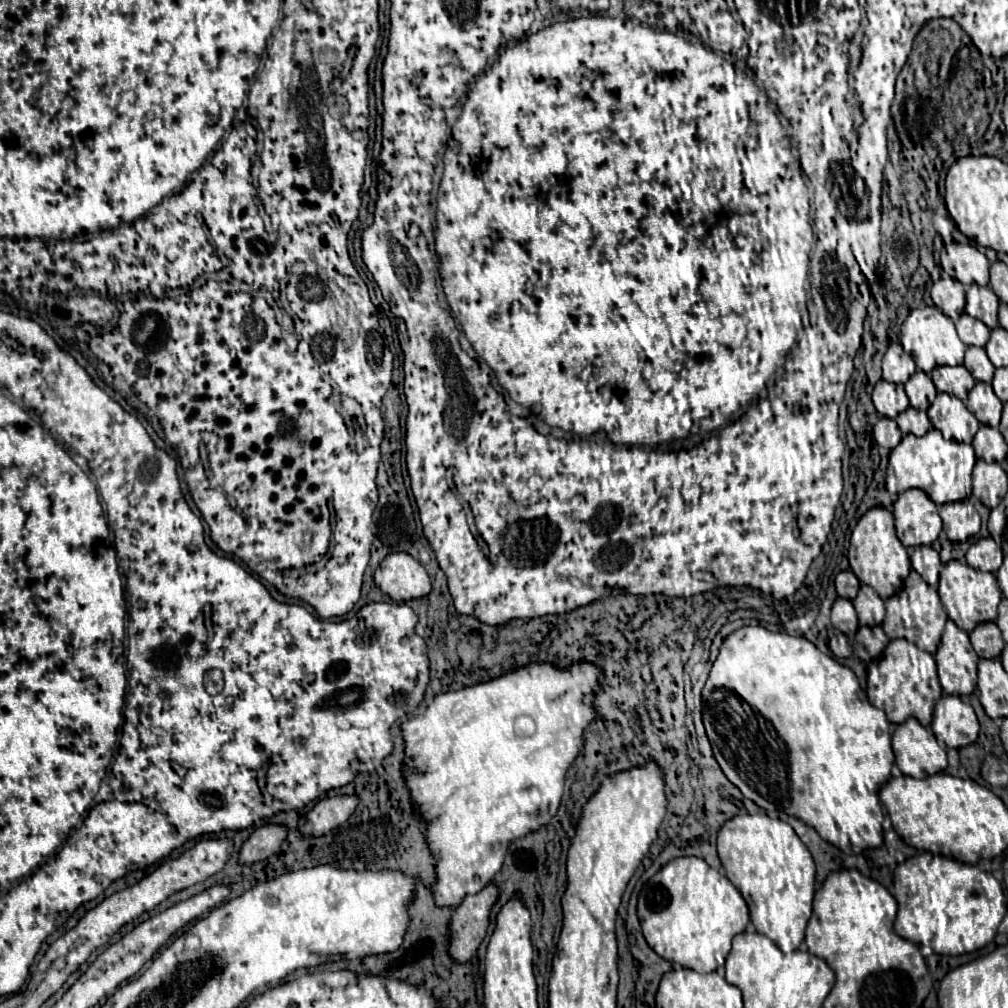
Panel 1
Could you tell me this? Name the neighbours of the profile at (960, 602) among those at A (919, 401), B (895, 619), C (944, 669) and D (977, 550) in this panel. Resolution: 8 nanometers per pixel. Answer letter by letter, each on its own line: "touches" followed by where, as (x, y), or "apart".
A: apart
B: touches (942, 603)
C: touches (957, 625)
D: touches (978, 569)

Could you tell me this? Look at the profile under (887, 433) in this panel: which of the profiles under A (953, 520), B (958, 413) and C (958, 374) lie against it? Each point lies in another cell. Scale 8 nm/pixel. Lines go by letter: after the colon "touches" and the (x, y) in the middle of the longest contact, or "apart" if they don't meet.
A: apart
B: apart
C: apart

